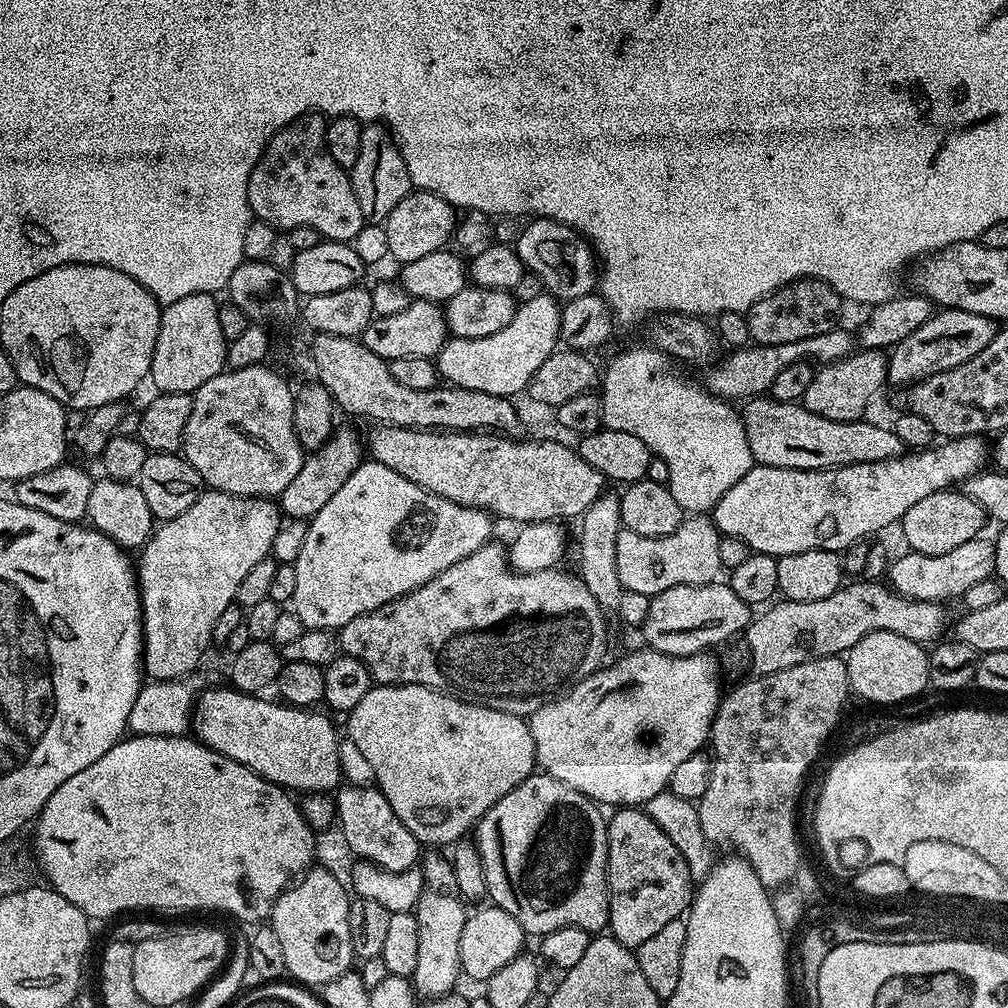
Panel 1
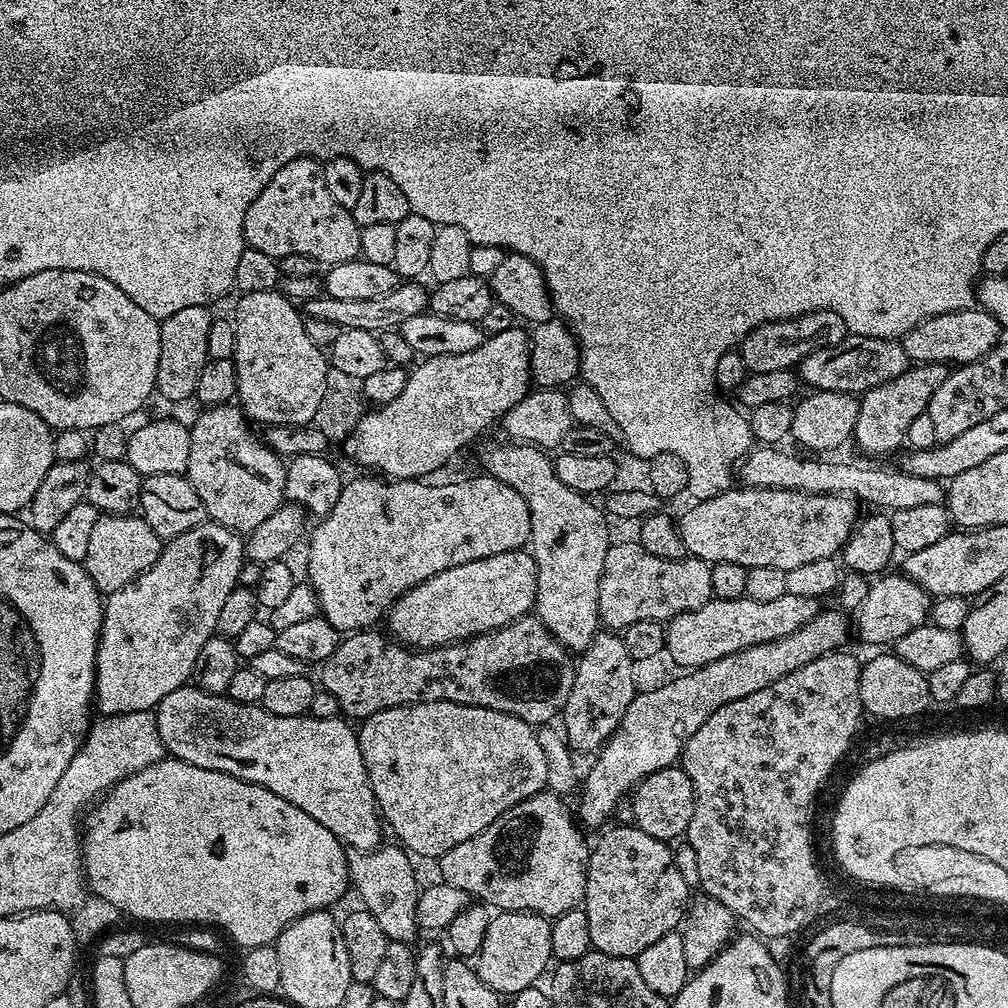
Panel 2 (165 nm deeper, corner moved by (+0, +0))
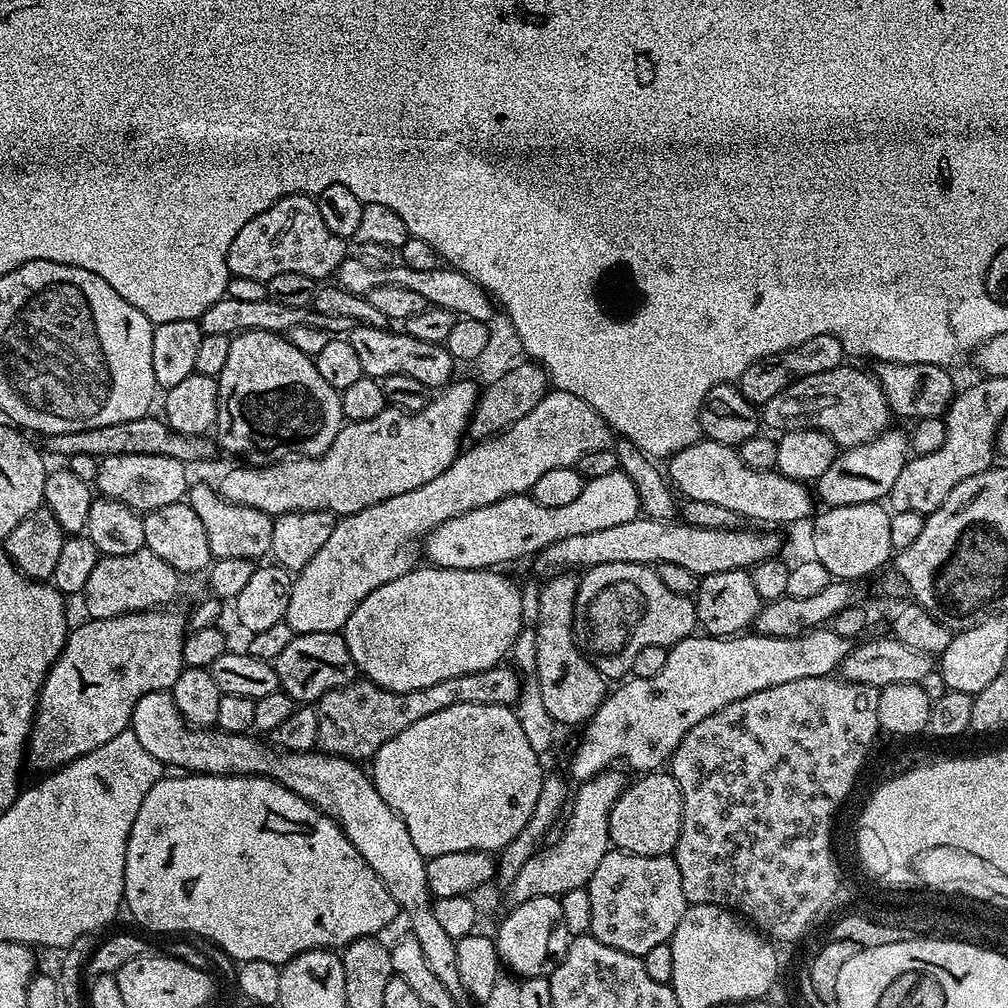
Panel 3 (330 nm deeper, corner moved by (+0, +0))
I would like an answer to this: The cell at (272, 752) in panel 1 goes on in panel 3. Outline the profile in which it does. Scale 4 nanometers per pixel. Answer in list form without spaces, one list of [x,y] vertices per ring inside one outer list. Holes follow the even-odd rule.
[[[171,691],[151,692],[138,698],[130,731],[138,738],[138,742],[142,742],[142,746],[165,766],[172,763],[176,767],[173,769],[187,770],[192,774],[266,776],[286,786],[303,800],[308,800],[321,812],[327,812],[340,825],[340,829],[358,850],[358,854],[362,854],[370,870],[379,874],[396,905],[403,911],[404,908],[408,911],[408,920],[412,923],[411,935],[418,938],[430,970],[434,970],[434,974],[442,978],[446,990],[450,990],[457,1002],[465,999],[466,993],[456,961],[456,941],[450,938],[450,934],[446,934],[446,930],[442,930],[429,904],[426,857],[418,854],[410,833],[406,830],[406,822],[402,822],[402,818],[398,818],[398,814],[390,810],[390,806],[386,806],[371,775],[365,769],[363,772],[360,769],[363,767],[357,761],[347,760],[344,756],[332,756],[319,750],[271,752],[262,741],[255,740],[260,739],[255,735],[230,732],[215,726],[193,726],[172,701]]]

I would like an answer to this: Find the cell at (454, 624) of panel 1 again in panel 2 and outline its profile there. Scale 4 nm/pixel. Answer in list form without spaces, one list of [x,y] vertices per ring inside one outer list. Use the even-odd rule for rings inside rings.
[[[532,614],[507,624],[505,628],[483,632],[471,640],[423,650],[413,650],[397,642],[391,635],[376,631],[361,630],[345,635],[334,654],[330,654],[330,658],[326,658],[324,663],[319,665],[319,687],[338,698],[338,706],[345,717],[367,718],[387,708],[407,704],[454,702],[486,710],[498,710],[502,714],[517,716],[527,724],[544,726],[555,721],[552,719],[555,716],[557,719],[563,713],[571,687],[574,686],[576,664],[573,653],[558,643],[550,634],[550,630],[546,630],[544,623]]]

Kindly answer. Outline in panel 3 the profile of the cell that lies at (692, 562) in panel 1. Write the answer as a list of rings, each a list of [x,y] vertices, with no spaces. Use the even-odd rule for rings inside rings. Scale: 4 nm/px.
[[[634,562],[593,564],[579,581],[576,624],[582,626],[588,620],[586,655],[606,678],[627,677],[638,650],[646,650],[646,646],[668,648],[697,631],[695,599],[670,590],[658,578],[655,567]]]

